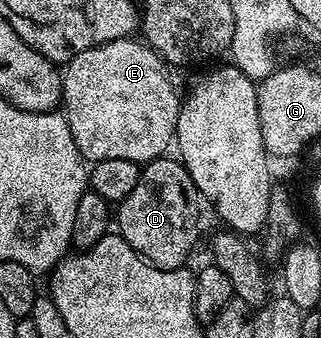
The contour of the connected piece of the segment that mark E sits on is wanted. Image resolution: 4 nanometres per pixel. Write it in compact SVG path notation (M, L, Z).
M115 39L64 62L63 112L75 135L75 147L92 163L103 159L154 161L170 152L177 136L182 98L169 78L170 66L141 39Z

